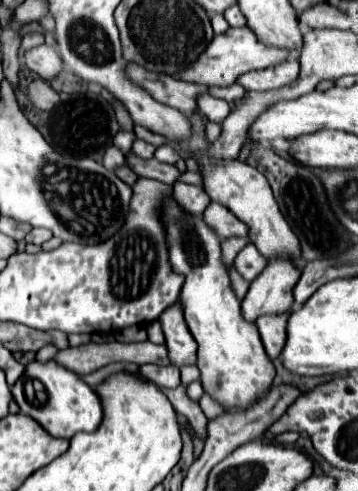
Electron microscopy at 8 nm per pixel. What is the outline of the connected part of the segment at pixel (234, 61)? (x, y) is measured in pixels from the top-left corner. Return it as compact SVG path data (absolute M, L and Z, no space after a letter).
M248 26L230 28L228 32L224 32L220 36L214 36L214 40L208 44L208 48L200 54L200 58L192 66L188 66L188 70L184 70L184 74L180 72L178 76L182 80L196 82L196 84L206 84L206 86L230 86L246 72L276 66L280 62L286 62L292 56L294 56L292 50L284 50L284 48L278 48L278 46L264 44Z

